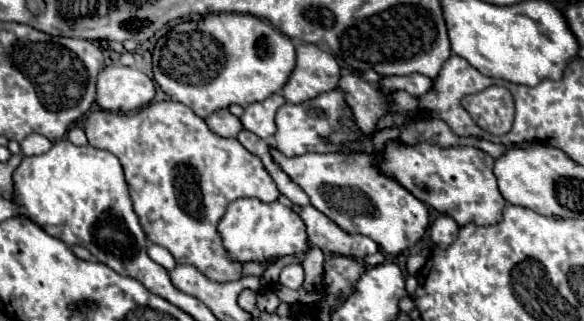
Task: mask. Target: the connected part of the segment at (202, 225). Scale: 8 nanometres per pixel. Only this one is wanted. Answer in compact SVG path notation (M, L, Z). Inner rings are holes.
M174 100L152 102L136 114L92 112L84 132L90 146L108 150L122 160L134 210L154 244L164 246L178 264L190 264L218 284L242 278L244 264L226 256L218 236L218 220L226 214L228 204L238 198L278 200L280 192L256 154L248 152L238 138L222 138L210 132L200 116ZM136 180L144 180L140 190L136 190Z

